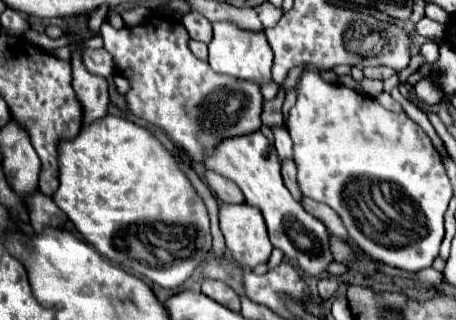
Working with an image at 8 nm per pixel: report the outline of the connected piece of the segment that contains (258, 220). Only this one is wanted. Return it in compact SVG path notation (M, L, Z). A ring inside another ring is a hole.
M240 203L240 205L220 205L218 211L220 229L224 235L226 249L242 265L254 269L268 261L272 253L270 239L266 237L266 225L258 209Z

